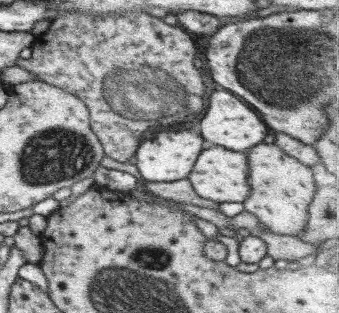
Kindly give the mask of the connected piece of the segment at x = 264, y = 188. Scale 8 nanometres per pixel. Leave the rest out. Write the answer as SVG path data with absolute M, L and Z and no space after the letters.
M260 142L248 148L247 171L250 193L242 203L243 209L278 235L298 235L306 228L308 205L314 197L319 171L309 168L297 159L286 155L277 145Z

